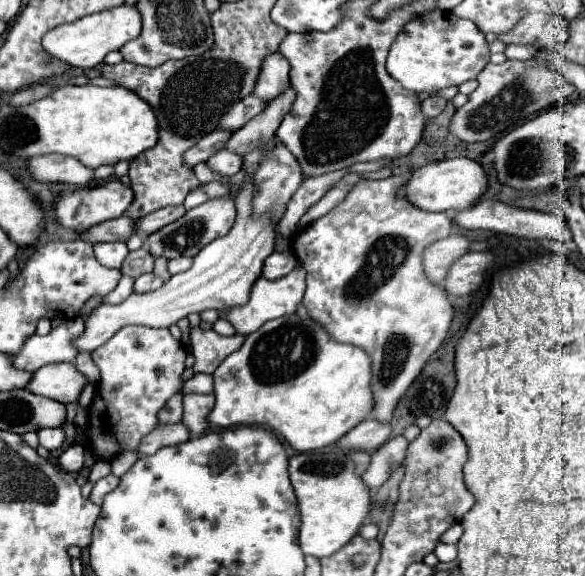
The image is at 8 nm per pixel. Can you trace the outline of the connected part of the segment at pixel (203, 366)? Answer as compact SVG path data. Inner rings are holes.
M201 326L189 328L191 352L195 356L195 372L213 374L217 366L243 344L243 336L219 336L215 330L203 330Z

